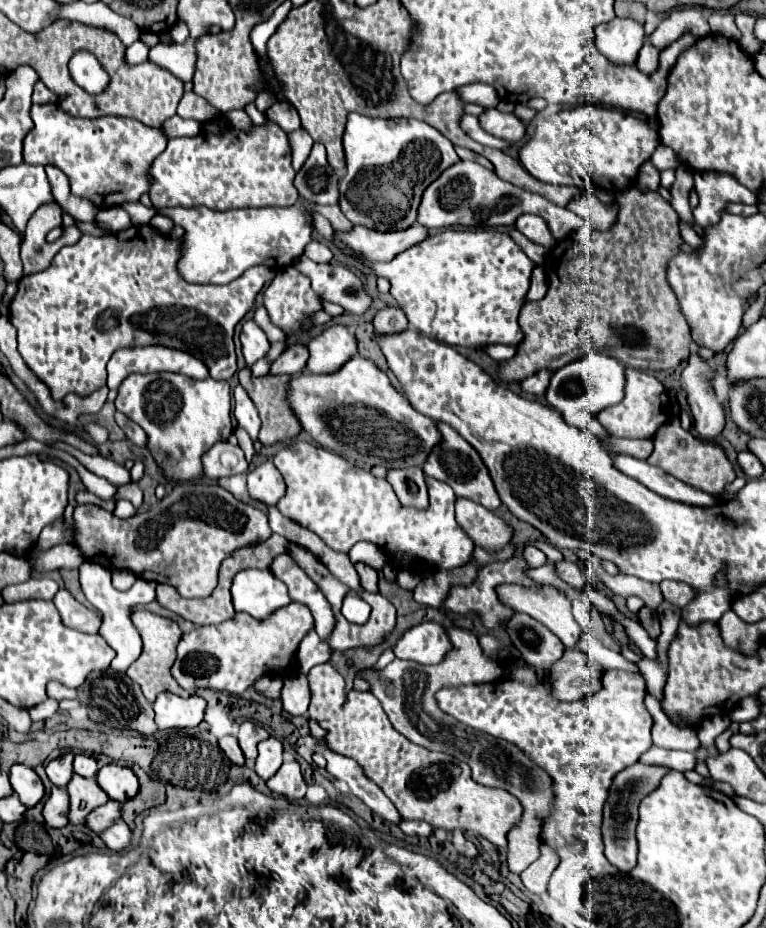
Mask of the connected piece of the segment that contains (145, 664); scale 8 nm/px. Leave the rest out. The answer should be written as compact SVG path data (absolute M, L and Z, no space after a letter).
M134 610L134 612L132 612L132 622L134 622L134 626L138 628L138 632L140 632L140 636L142 636L142 640L144 640L144 650L142 650L140 658L128 668L126 674L128 674L132 680L136 680L136 682L140 684L140 688L142 688L146 700L148 700L148 702L154 702L160 692L172 692L172 694L176 694L176 696L180 696L180 698L190 696L190 694L188 694L186 690L182 690L182 688L176 684L176 680L170 676L170 666L172 666L172 662L176 660L176 646L178 646L180 636L182 636L178 624L172 622L172 620L168 620L168 618L162 618L162 616L158 616L158 614L152 614L152 612L148 612L148 610Z

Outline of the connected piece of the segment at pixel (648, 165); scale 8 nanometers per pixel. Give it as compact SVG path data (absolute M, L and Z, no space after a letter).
M646 160L642 166L640 166L640 174L638 174L638 186L640 190L658 190L660 186L660 170L650 162Z

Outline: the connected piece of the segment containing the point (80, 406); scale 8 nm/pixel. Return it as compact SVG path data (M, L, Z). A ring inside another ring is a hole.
M30 386L42 404L42 410L54 418L60 418L64 422L74 424L84 414L98 414L100 408L106 402L108 388L100 388L90 396L78 396L78 394L66 394L62 400L52 400L48 386Z

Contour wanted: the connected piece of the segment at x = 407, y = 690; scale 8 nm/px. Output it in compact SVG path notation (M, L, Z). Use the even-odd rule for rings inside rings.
M446 628L446 634L452 642L452 650L446 654L446 658L438 666L422 666L408 660L392 660L382 672L364 670L358 672L372 684L372 694L380 700L384 712L388 714L390 724L400 732L404 738L408 738L412 744L424 746L434 752L446 752L462 762L466 762L472 770L472 780L480 782L482 786L490 788L502 788L510 794L514 794L522 806L524 816L522 822L518 822L508 832L508 870L514 874L522 874L524 868L528 868L538 856L540 846L540 826L542 818L550 814L550 782L548 774L544 774L536 764L532 764L516 746L492 738L484 732L472 730L454 718L448 718L448 714L440 712L434 694L444 687L457 687L460 685L494 682L504 674L504 666L496 660L490 660L484 656L478 638L464 628Z

